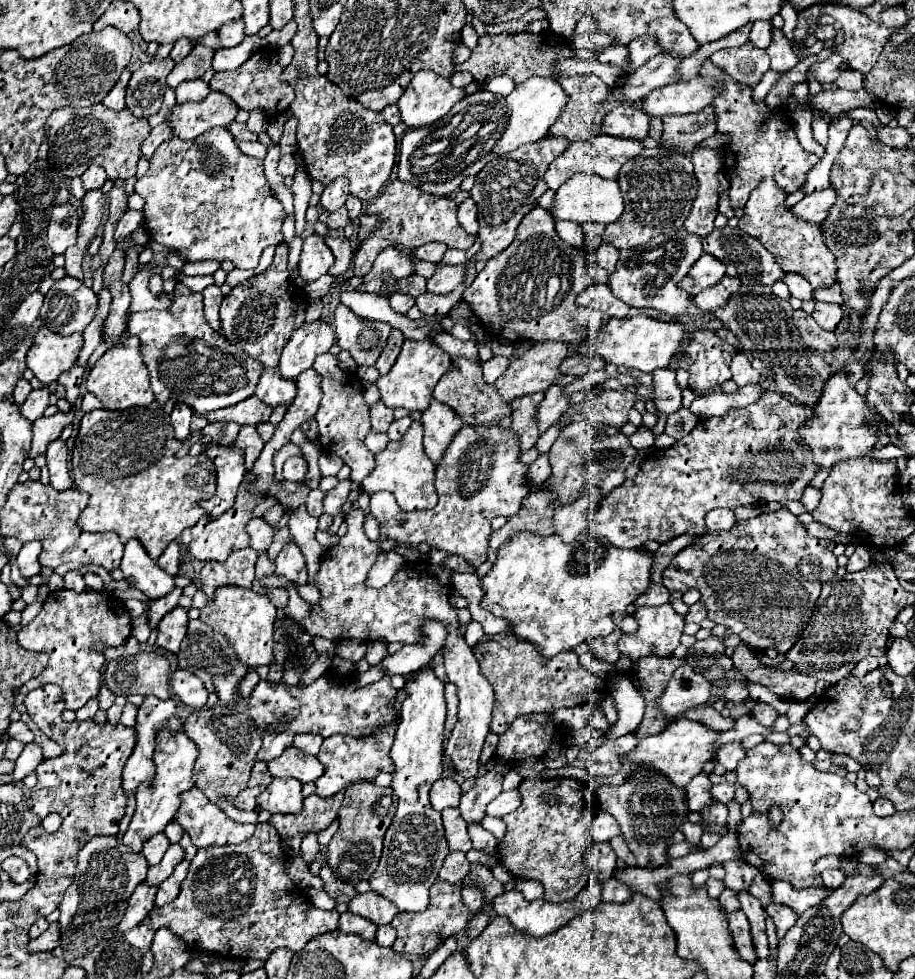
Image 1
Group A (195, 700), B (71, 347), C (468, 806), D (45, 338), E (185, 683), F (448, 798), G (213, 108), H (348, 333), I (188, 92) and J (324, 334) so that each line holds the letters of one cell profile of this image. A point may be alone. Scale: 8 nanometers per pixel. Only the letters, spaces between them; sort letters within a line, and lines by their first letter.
A E
B D
C
F
G
H
I
J

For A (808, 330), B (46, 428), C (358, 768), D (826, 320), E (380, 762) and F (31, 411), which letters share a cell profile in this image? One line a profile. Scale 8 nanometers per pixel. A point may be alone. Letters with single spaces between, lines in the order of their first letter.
A
B
C E
D
F

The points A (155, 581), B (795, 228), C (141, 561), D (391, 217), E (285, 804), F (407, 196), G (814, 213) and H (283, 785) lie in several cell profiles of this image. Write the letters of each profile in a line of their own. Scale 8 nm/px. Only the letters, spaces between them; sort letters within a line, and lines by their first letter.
A C
B
D F
E H
G

